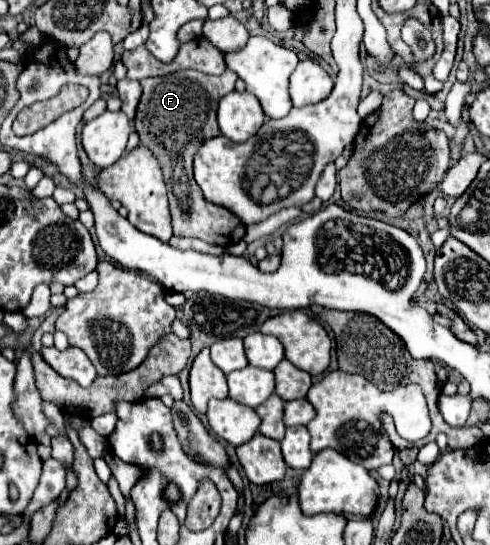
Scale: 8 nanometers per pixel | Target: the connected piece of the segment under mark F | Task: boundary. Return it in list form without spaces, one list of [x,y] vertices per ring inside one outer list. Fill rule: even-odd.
[[[226,69],[222,75],[176,71],[164,77],[150,77],[140,81],[142,97],[132,125],[140,137],[140,145],[148,147],[152,155],[156,155],[156,161],[164,173],[172,211],[172,229],[176,237],[196,237],[206,243],[226,247],[238,243],[246,233],[244,223],[236,215],[232,215],[226,207],[212,205],[204,199],[192,175],[192,159],[198,147],[206,139],[220,135],[216,123],[218,101],[234,89],[236,79],[238,75]]]

